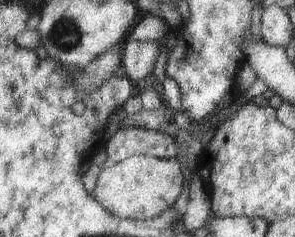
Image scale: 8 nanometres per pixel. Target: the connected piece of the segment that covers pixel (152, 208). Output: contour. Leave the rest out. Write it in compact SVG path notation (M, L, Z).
M137 155L97 173L94 197L111 214L122 219L153 220L166 213L180 199L184 191L184 171L176 160L163 160L156 156Z

